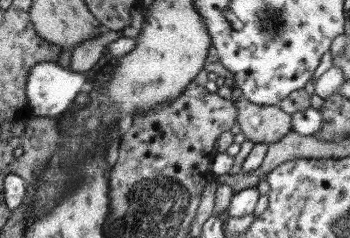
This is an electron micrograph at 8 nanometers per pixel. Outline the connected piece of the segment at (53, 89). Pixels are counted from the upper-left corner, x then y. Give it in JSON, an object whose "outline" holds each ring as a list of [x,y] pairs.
{"outline":[[[41,61],[30,70],[25,93],[36,116],[56,118],[69,109],[86,85],[86,73]]]}

